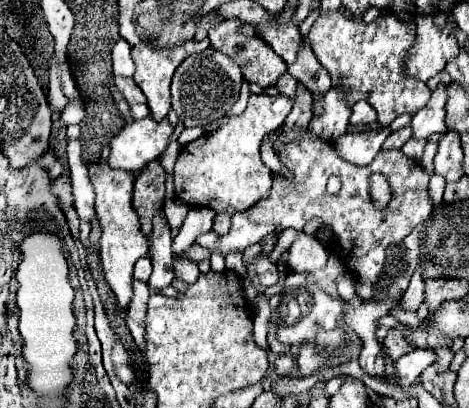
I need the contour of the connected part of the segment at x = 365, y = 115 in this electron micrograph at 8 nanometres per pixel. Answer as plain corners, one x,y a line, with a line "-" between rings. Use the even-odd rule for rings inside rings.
358,101
352,107
352,117
350,117
352,125
370,125
374,121
376,121
376,111
366,101

